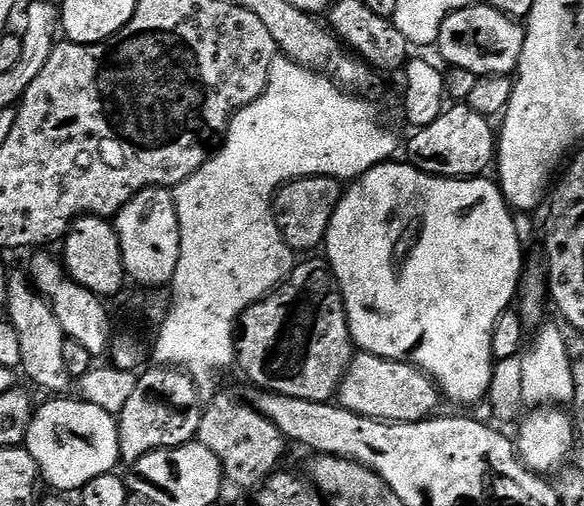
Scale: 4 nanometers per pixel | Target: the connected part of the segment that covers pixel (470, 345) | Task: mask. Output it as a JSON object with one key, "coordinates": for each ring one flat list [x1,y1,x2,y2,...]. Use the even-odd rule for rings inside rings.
{"coordinates":[[406,161,395,162,378,164,354,180,344,190,343,197,329,221,325,240,325,252,327,251,325,259,331,274,335,276,339,293,343,296,343,308,347,311,351,342,360,352,368,355,376,355,382,359,397,359,401,363,411,363,418,367,424,375,430,375,435,380,435,386,439,388,444,400,482,404,486,400,487,390,491,384,493,325,497,325,497,317,501,317,501,313,516,302,519,281,525,270,523,247,519,244,519,233,515,229,516,216,512,208,507,206,498,186,492,180,490,183,487,177,440,179,437,175,427,175,424,171,418,171]]}

